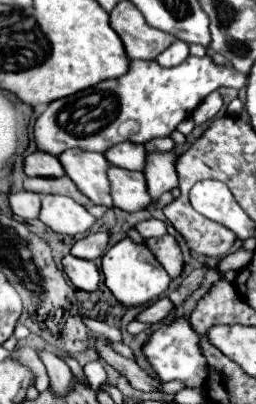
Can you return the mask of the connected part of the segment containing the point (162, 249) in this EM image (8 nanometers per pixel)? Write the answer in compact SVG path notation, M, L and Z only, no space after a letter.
M163 234L161 238L147 238L145 246L155 254L155 258L163 264L163 268L169 272L171 278L177 278L183 270L183 254L177 244L177 240L169 234Z

